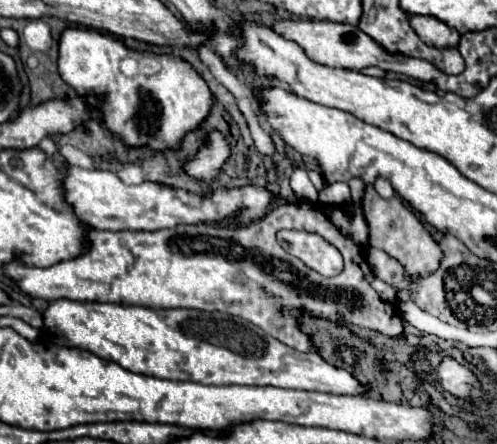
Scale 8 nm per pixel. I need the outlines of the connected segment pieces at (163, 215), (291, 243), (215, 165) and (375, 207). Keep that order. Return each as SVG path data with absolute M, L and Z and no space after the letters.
M68 167L68 175L64 179L64 193L66 201L74 205L76 215L90 227L94 229L104 229L104 231L158 231L158 229L168 229L176 225L198 225L198 223L218 223L228 217L234 217L236 223L252 223L260 217L266 215L272 203L276 203L274 195L266 187L258 185L246 185L246 187L232 187L232 189L216 189L210 195L198 195L180 187L170 187L162 183L152 183L152 181L142 181L138 185L126 185L118 179L116 173L104 171L104 169L80 169L80 167Z
M278 231L278 243L294 257L304 261L310 269L318 271L324 277L338 275L344 267L342 255L332 243L316 233L306 231Z
M212 131L210 145L202 147L194 159L184 165L184 171L196 179L214 179L218 177L222 165L230 157L230 147L226 137L220 131Z
M366 185L366 195L364 195L364 215L372 231L372 247L378 247L386 251L390 257L398 259L406 273L412 277L416 275L428 275L438 269L438 263L442 259L442 249L438 243L428 235L428 231L422 227L418 217L402 203L402 199L396 195L390 201L382 199L376 191L374 185Z

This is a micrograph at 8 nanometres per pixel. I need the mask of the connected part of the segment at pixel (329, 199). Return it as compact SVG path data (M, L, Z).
M328 183L320 193L318 201L326 205L342 205L350 201L350 187L348 183Z

